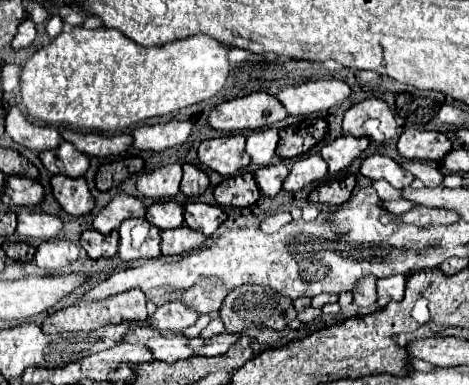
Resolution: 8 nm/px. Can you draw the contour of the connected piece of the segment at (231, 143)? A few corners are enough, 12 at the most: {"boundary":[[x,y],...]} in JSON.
{"boundary":[[242,134],[204,140],[198,160],[222,176],[250,164]]}

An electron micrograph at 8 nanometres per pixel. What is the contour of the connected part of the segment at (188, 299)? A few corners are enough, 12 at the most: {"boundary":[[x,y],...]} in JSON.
{"boundary":[[202,282],[182,294],[196,312],[218,310],[228,290],[218,282]]}

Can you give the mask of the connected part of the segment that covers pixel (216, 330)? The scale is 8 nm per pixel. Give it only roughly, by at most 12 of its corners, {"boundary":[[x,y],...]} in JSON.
{"boundary":[[214,318],[202,332],[200,338],[218,336],[224,332],[222,320]]}

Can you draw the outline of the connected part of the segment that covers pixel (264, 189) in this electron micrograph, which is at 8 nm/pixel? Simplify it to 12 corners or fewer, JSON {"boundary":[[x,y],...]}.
{"boundary":[[284,164],[256,170],[254,178],[264,196],[276,196],[288,176]]}

